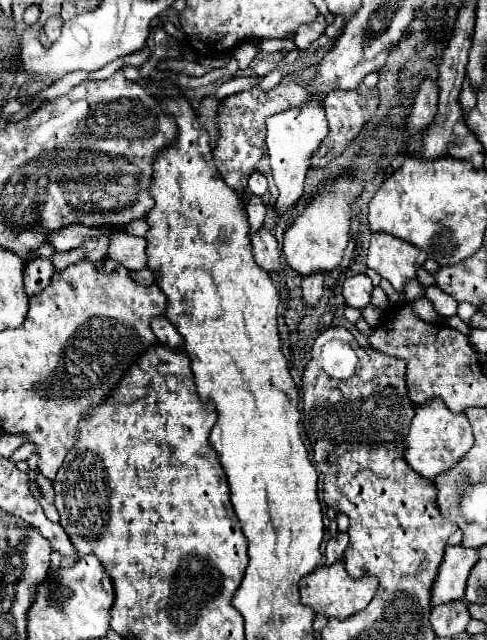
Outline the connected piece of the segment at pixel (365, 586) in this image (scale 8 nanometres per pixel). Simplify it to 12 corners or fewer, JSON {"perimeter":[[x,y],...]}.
{"perimeter":[[345,565],[299,581],[301,603],[347,619],[369,605],[377,577],[351,579]]}

